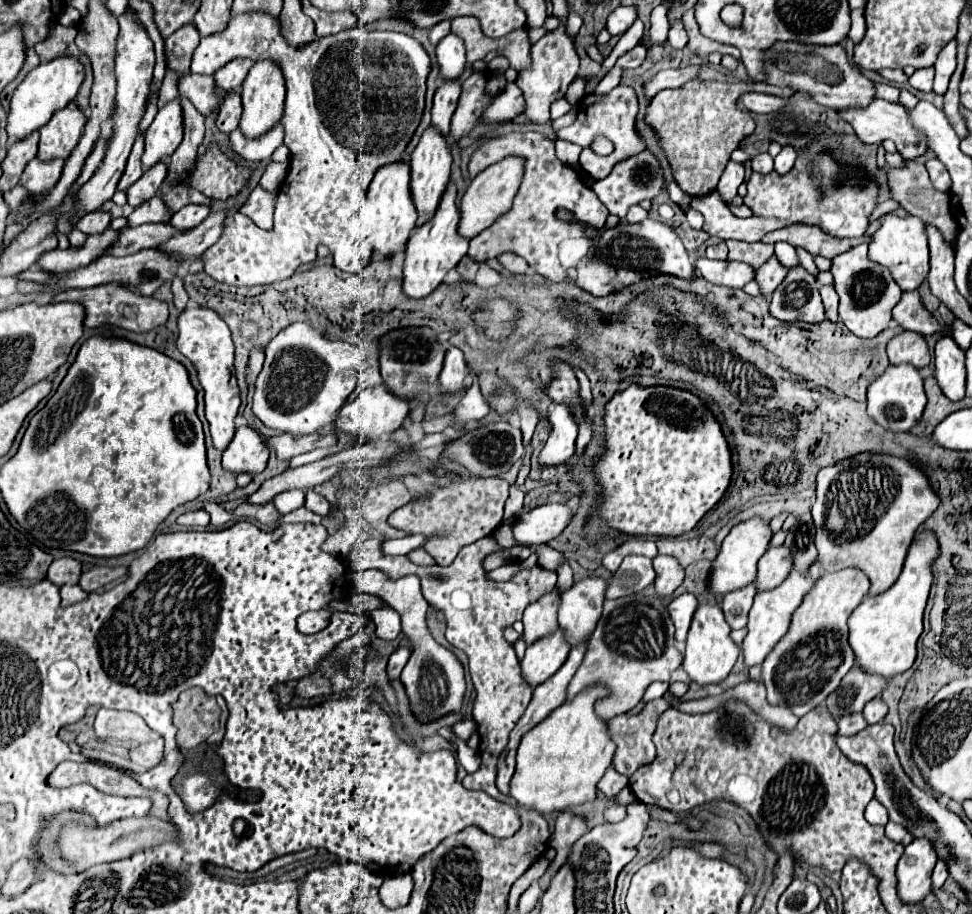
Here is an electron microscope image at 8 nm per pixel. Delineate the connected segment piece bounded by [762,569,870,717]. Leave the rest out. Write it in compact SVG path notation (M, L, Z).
M858 569L824 573L804 603L792 615L792 623L782 641L762 663L762 679L770 705L788 705L798 717L818 707L854 665L848 645L848 617L868 593L870 581Z

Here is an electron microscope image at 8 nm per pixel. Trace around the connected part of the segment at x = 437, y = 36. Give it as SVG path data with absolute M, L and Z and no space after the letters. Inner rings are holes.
M448 19L442 21L442 23L436 23L436 25L432 27L432 31L430 31L430 41L436 45L446 33L450 33L450 21L448 21Z

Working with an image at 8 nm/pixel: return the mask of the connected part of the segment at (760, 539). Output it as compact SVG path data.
M758 517L734 525L732 531L722 541L718 557L712 563L710 593L714 593L714 595L726 595L730 591L738 591L738 589L750 585L754 581L754 577L756 577L756 563L766 553L770 537L772 537L770 527L762 519L758 519Z

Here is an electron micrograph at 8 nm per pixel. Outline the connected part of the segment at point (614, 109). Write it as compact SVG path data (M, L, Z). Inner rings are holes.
M618 85L608 95L596 95L596 93L586 95L582 99L582 103L578 105L576 121L570 127L560 129L558 137L562 137L564 141L570 141L570 143L578 143L582 147L580 165L584 167L586 173L590 173L592 177L606 177L610 173L612 165L616 165L620 159L626 159L626 157L636 155L638 151L646 149L646 141L636 129L636 115L638 115L638 97L636 97L634 87ZM598 135L604 135L614 143L614 151L606 157L596 155L592 151L592 141Z

